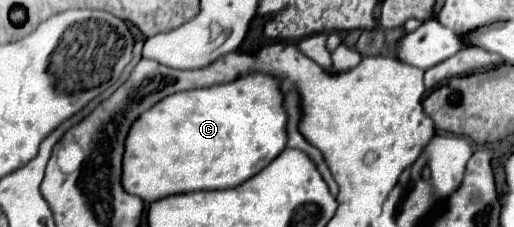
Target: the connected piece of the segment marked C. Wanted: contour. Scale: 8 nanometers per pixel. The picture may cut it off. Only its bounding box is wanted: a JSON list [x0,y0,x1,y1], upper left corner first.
[123,72,287,202]

